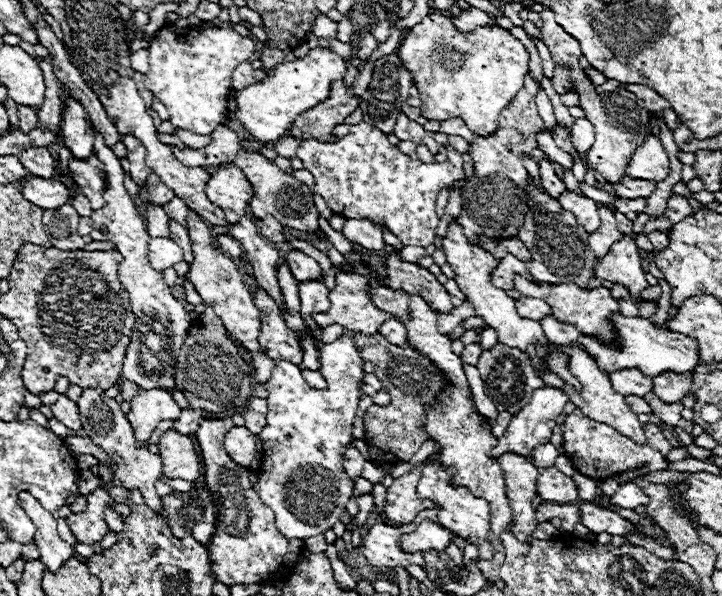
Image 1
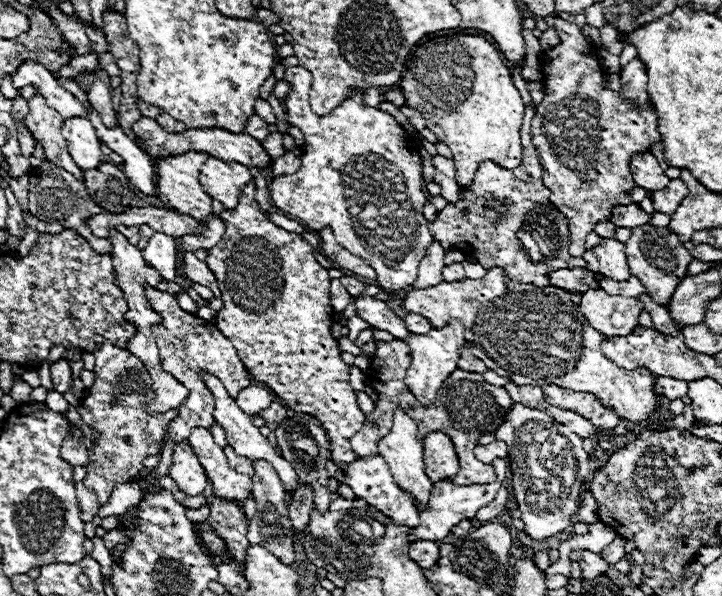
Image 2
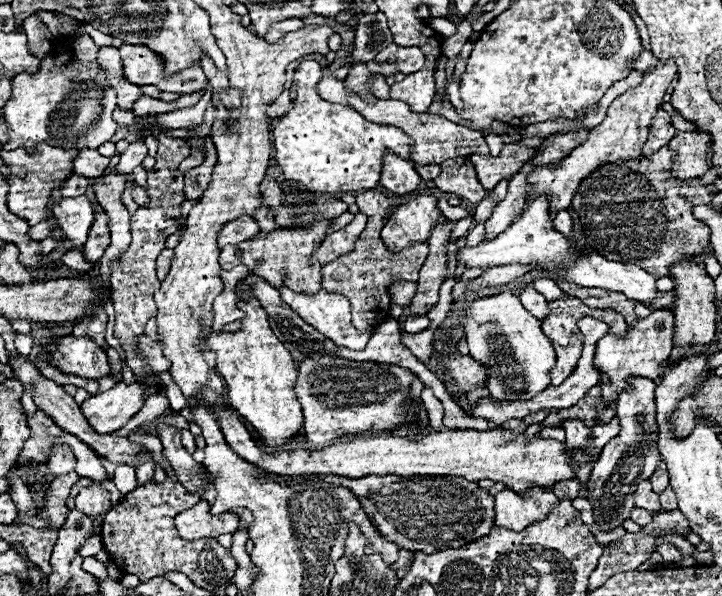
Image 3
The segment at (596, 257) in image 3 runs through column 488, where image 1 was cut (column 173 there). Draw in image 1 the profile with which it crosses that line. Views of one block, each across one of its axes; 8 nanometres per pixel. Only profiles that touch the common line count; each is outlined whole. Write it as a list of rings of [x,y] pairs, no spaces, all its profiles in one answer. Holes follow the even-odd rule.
[[[152,238],[148,248],[148,262],[154,266],[154,270],[162,272],[166,268],[172,268],[182,260],[182,248],[170,240],[170,238]]]

